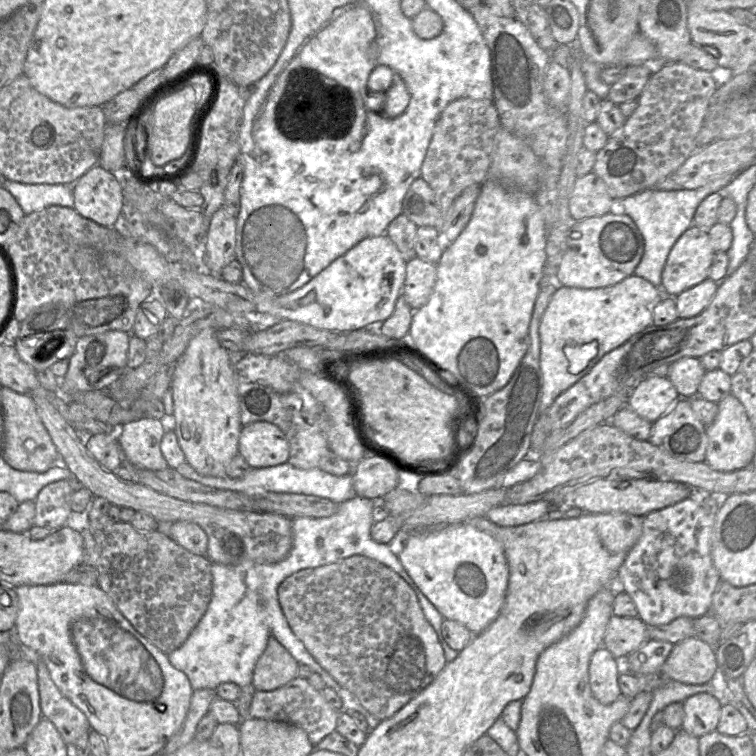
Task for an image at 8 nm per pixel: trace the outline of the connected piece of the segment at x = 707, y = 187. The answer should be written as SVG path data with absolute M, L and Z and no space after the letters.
M733 175L720 176L696 189L659 190L652 187L620 200L618 209L633 220L644 240L644 252L633 274L661 288L662 271L668 254L681 234L693 225L698 205L709 194L721 192L735 177Z

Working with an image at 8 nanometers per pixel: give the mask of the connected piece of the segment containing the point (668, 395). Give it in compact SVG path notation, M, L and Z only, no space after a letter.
M648 375L633 388L627 406L642 418L653 423L679 399L668 377Z

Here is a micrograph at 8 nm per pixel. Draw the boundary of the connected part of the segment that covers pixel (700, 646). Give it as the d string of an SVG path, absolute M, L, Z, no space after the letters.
M689 637L674 645L660 674L666 680L684 684L705 684L718 666L715 648L697 637Z

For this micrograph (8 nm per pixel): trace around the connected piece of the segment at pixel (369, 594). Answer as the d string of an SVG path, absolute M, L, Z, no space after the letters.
M353 555L333 564L300 570L286 578L278 587L278 601L295 636L307 651L342 687L349 690L360 704L380 721L392 717L428 686L442 671L447 661L437 633L425 618L417 596L408 583L389 567L365 556Z

